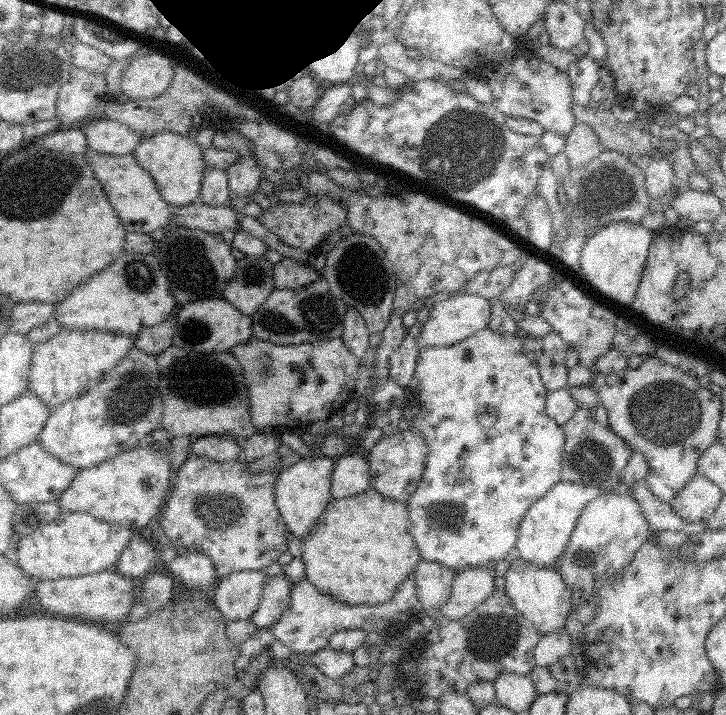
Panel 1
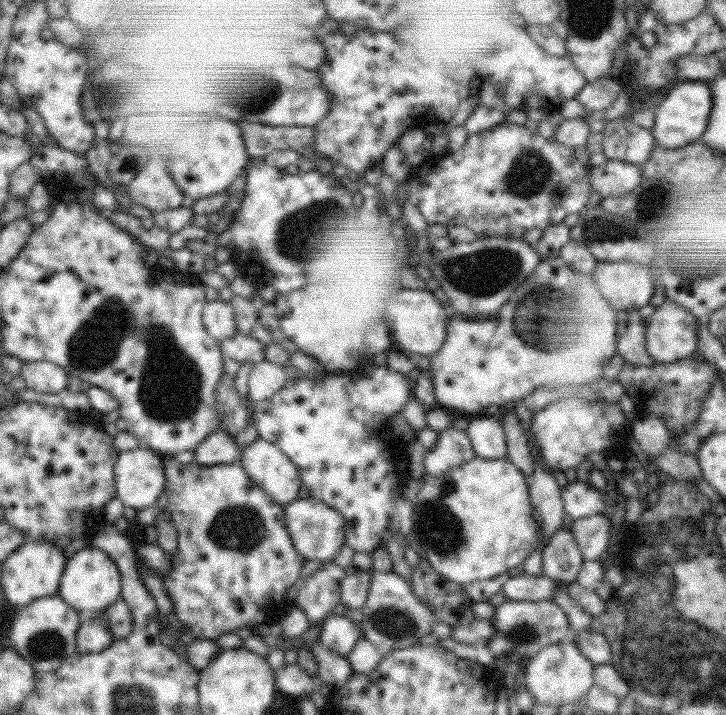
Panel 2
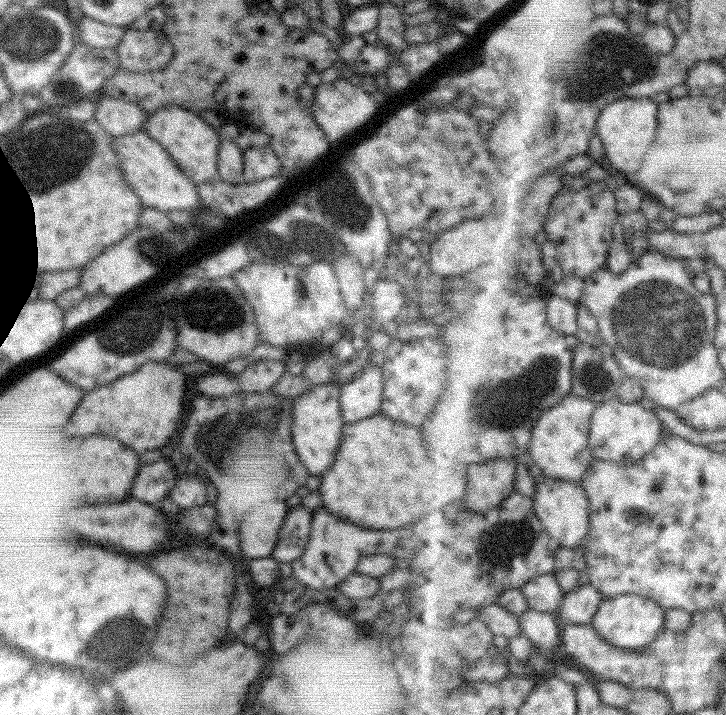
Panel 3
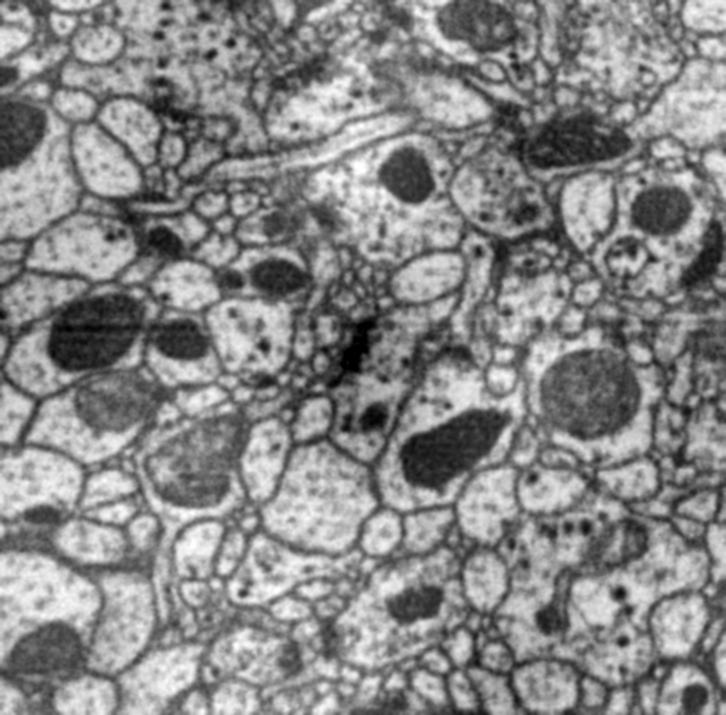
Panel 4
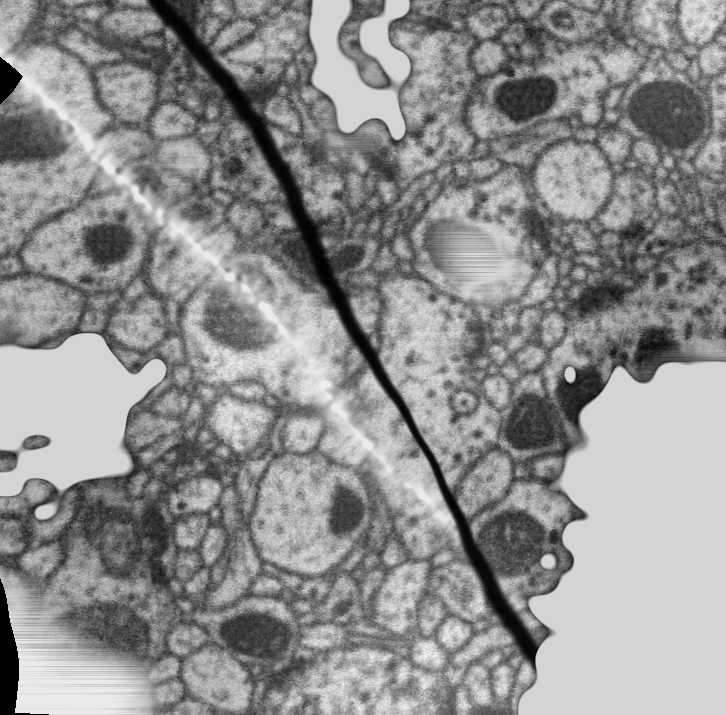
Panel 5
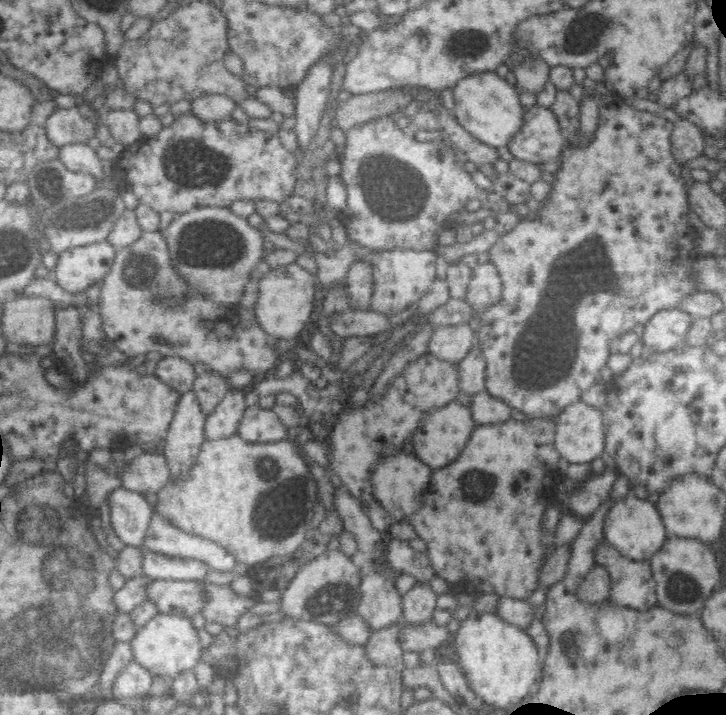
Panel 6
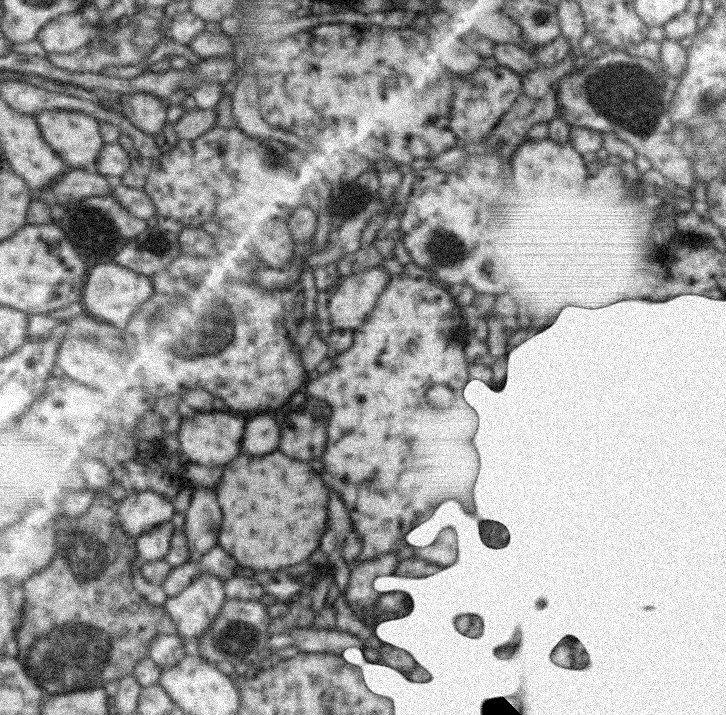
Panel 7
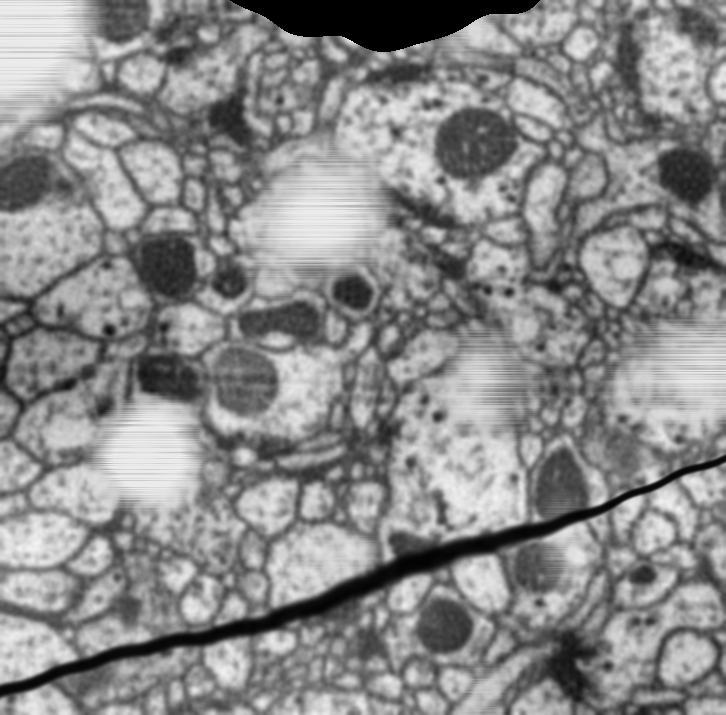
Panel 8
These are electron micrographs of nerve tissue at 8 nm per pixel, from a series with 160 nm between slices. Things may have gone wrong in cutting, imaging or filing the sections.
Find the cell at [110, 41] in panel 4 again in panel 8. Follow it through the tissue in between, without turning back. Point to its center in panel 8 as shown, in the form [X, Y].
[144, 74]

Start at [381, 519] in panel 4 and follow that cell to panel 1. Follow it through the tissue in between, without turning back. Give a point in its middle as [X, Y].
[435, 581]

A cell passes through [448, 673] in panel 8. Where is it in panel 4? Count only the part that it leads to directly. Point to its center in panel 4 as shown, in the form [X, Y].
[461, 645]

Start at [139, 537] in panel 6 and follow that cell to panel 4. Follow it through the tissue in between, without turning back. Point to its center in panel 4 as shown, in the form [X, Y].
[197, 550]

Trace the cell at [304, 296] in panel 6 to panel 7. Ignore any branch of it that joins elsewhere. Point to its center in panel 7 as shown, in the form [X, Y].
[357, 295]

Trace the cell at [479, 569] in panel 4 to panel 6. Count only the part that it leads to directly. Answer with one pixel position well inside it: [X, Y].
[399, 480]

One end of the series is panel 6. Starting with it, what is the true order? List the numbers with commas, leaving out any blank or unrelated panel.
6, 2, 5, 7, 8, 1, 3, 4

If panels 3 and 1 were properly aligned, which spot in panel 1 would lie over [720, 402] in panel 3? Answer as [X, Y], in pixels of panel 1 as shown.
[717, 495]

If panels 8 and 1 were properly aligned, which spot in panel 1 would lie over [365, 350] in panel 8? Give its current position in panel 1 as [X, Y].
[378, 327]

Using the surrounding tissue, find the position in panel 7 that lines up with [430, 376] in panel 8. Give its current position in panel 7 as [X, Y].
[382, 311]

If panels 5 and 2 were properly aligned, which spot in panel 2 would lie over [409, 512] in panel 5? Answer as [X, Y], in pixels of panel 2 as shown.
[370, 515]

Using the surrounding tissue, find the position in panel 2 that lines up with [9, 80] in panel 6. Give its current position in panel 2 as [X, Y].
[695, 90]

